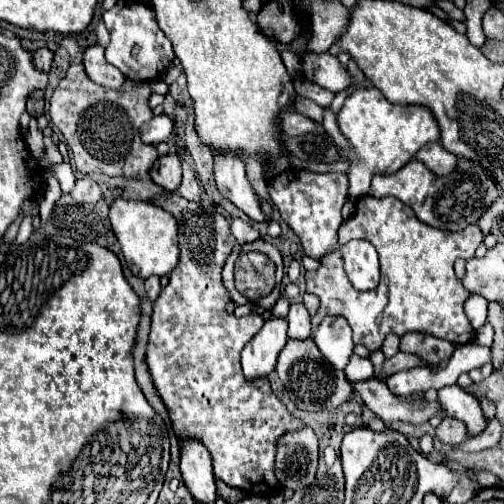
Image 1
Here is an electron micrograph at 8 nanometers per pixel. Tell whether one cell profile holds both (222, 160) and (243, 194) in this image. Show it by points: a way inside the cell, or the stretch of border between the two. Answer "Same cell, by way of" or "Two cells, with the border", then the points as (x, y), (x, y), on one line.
Same cell, by way of (237, 190)

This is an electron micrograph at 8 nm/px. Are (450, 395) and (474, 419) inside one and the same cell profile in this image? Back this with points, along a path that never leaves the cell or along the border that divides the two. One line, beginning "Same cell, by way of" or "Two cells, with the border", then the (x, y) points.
Same cell, by way of (461, 409)

